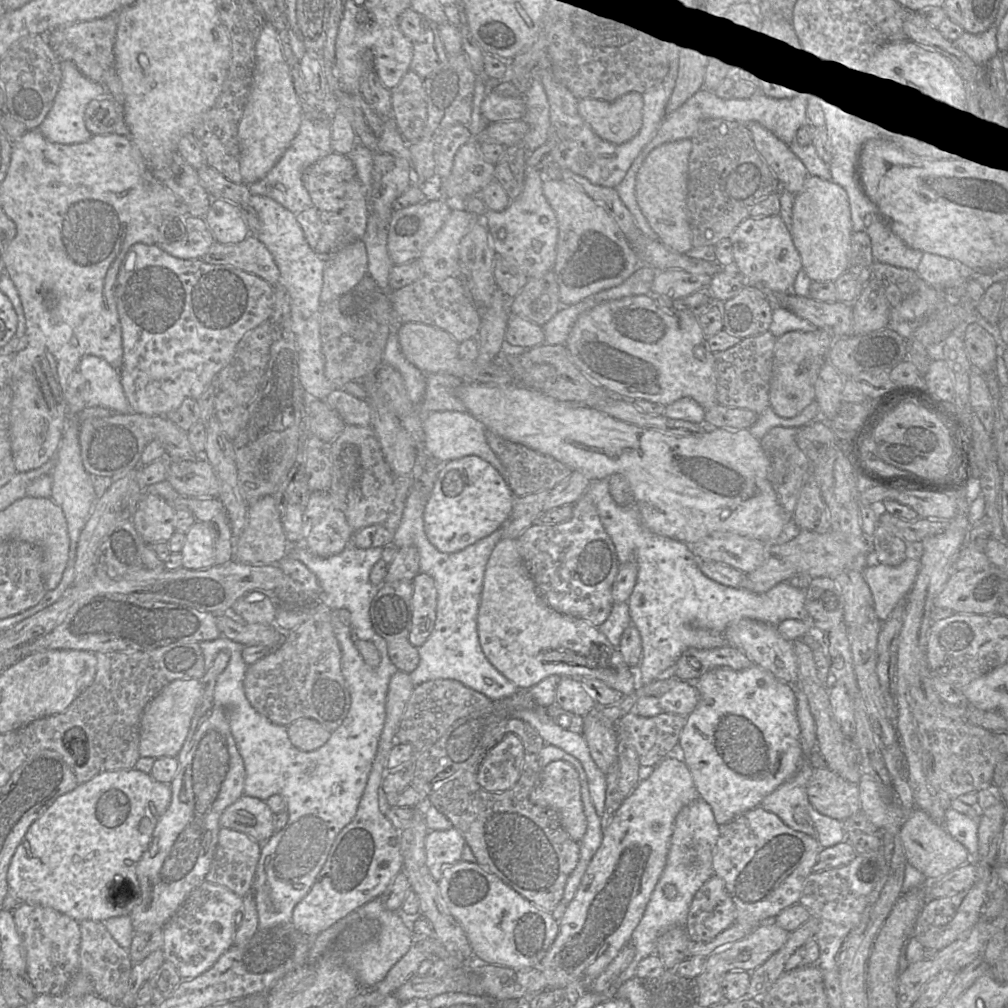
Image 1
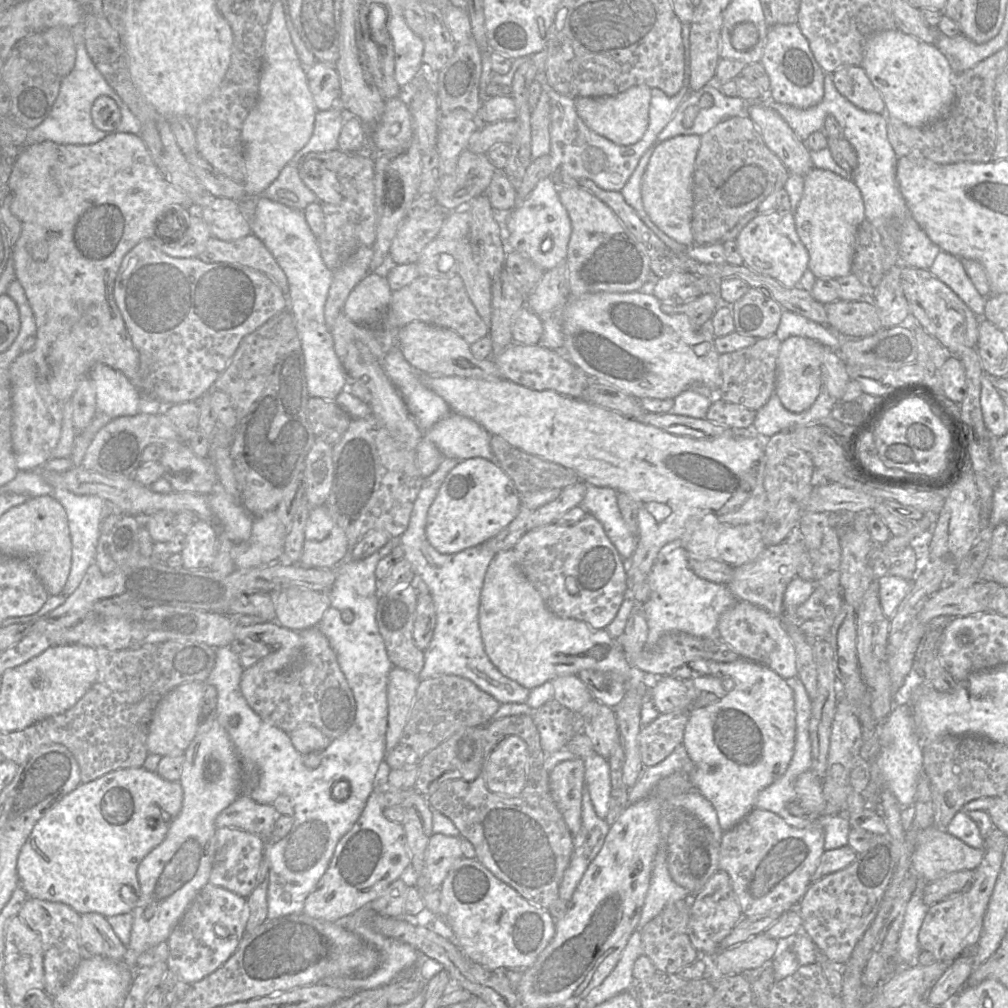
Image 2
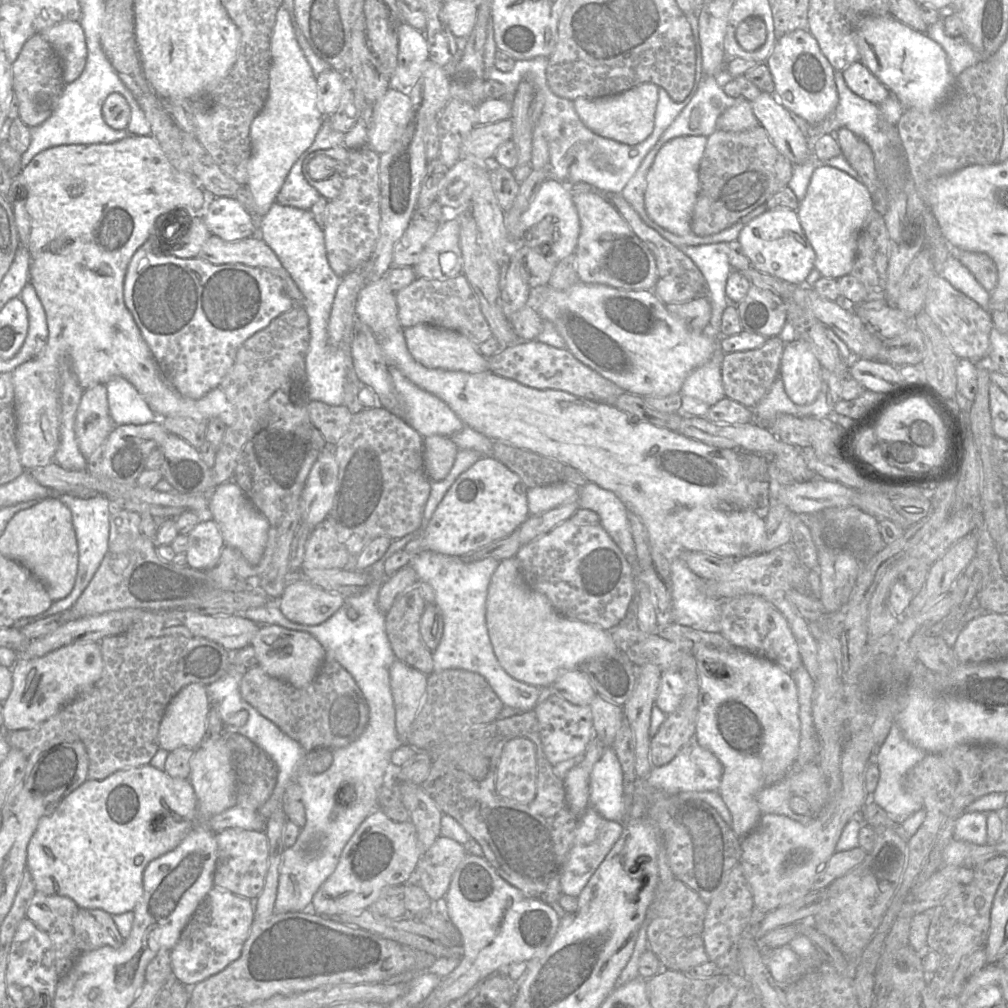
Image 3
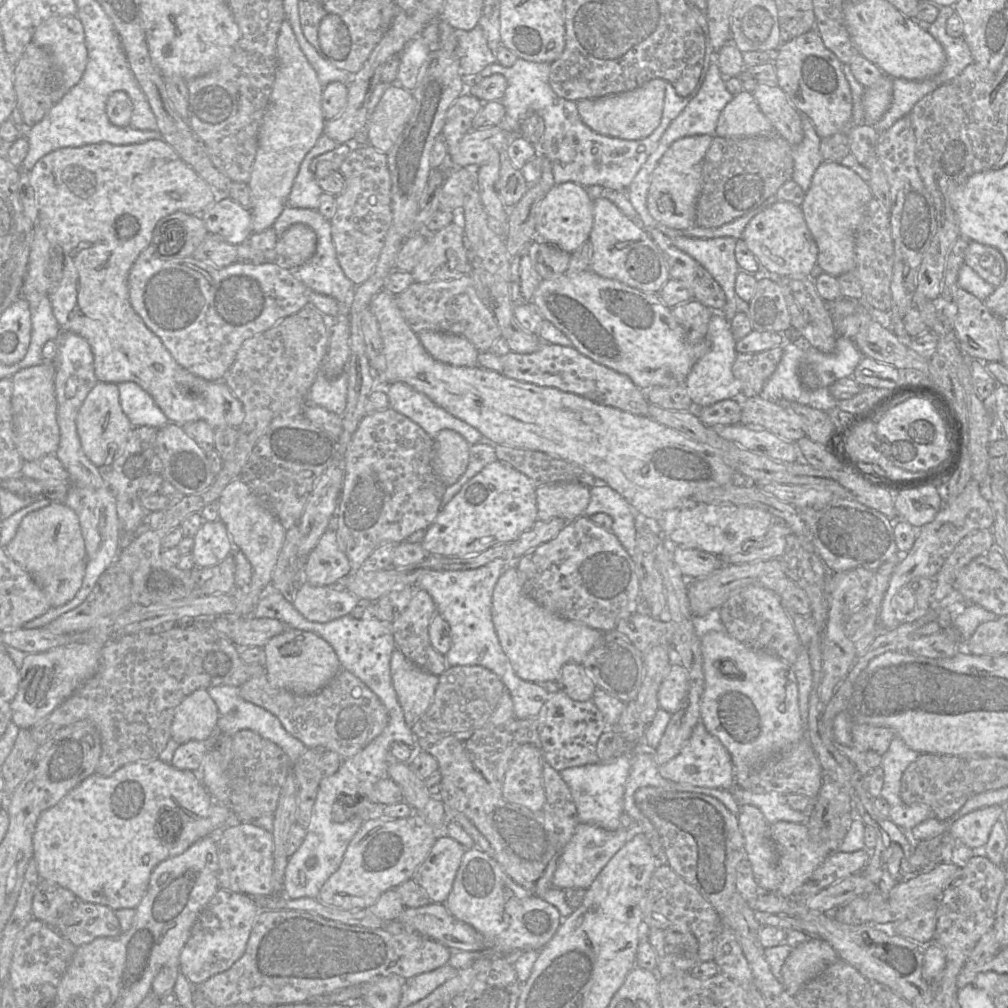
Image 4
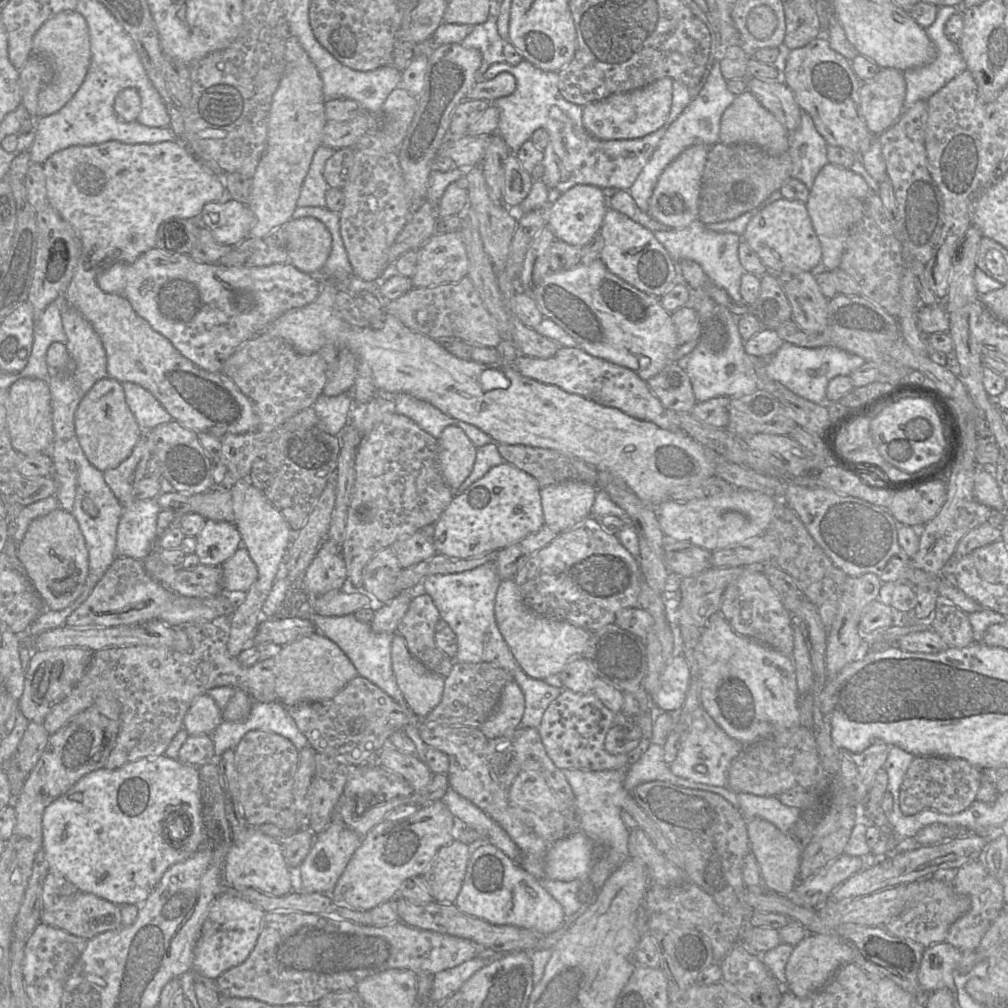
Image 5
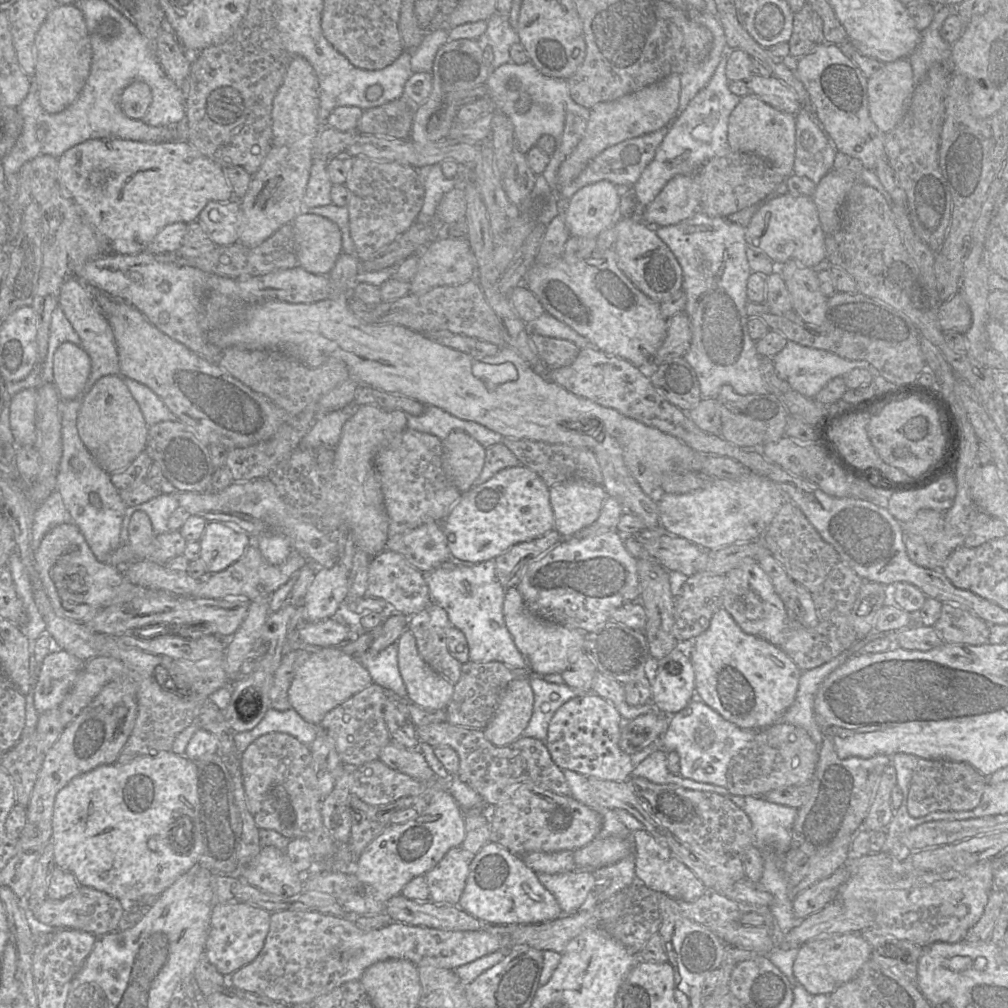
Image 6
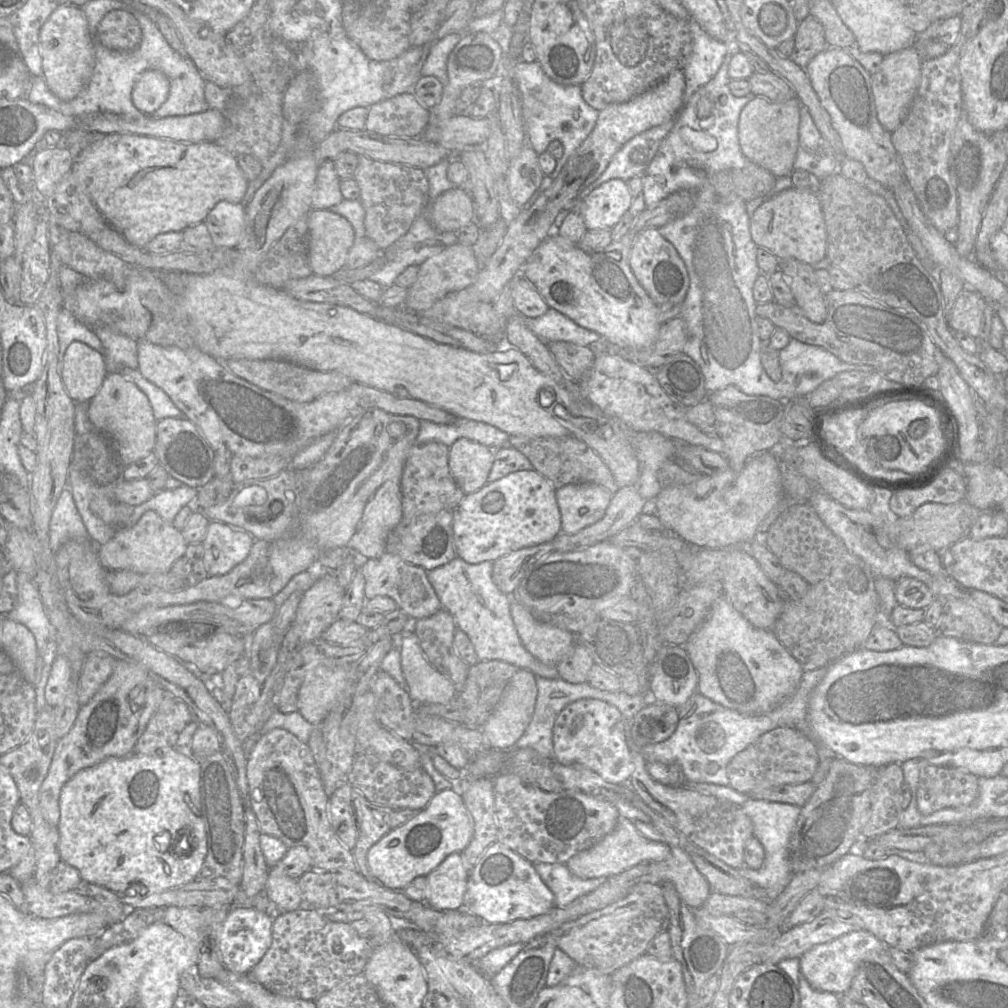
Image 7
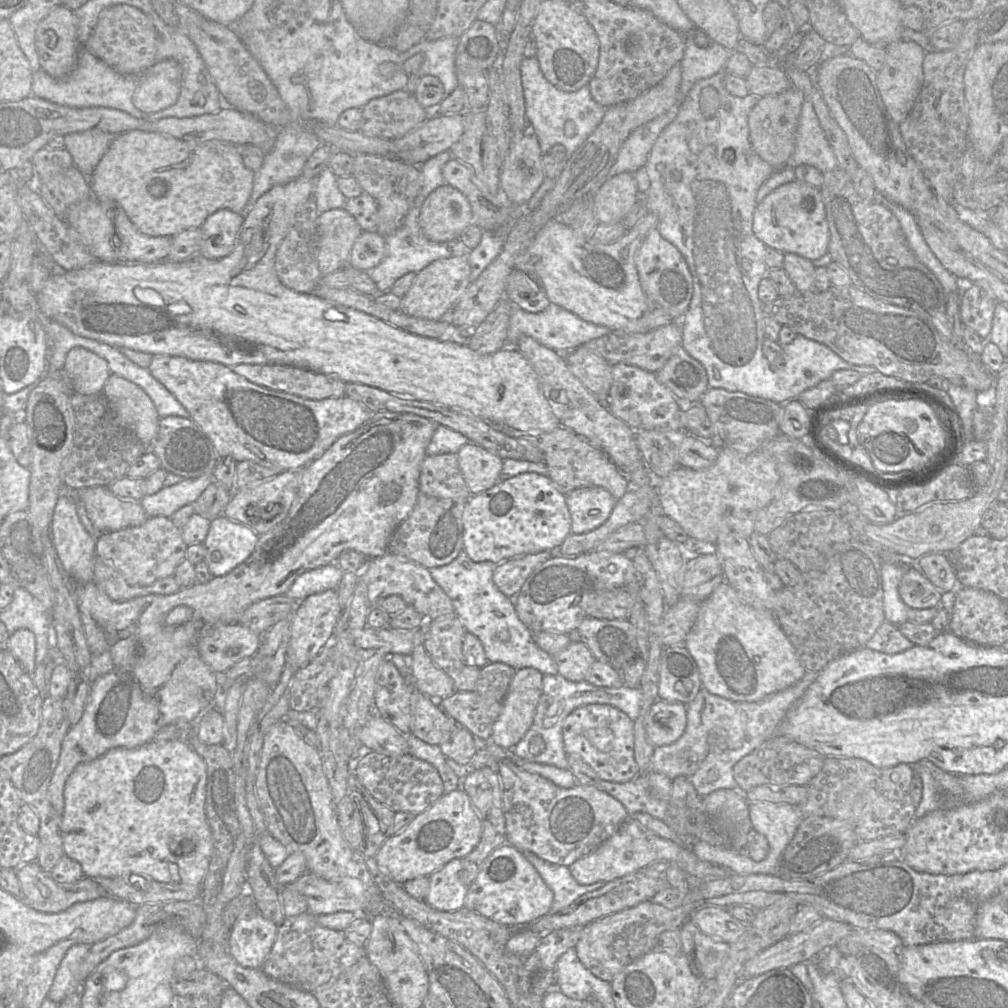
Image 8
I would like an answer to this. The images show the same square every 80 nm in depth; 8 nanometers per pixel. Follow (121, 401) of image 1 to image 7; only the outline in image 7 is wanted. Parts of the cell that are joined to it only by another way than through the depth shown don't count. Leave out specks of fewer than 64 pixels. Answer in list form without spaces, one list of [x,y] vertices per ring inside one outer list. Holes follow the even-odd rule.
[[[126,367],[121,369],[119,373],[126,380],[134,383],[147,396],[157,421],[165,418],[187,419],[170,397],[161,388],[143,377],[138,369]]]

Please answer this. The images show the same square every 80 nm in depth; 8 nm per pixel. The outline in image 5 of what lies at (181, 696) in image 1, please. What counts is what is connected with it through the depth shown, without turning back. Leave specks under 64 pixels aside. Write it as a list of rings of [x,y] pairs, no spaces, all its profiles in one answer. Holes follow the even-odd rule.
[[[207,694],[197,696],[188,709],[183,729],[189,736],[211,735],[222,722],[222,711]]]

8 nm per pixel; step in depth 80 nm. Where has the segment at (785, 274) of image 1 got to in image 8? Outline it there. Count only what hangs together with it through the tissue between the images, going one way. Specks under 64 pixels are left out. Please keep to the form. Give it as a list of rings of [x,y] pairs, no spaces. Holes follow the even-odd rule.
[[[796,179],[779,186],[757,204],[752,230],[767,247],[784,254],[794,253],[810,261],[819,259],[827,253],[829,245],[829,228],[820,188]]]

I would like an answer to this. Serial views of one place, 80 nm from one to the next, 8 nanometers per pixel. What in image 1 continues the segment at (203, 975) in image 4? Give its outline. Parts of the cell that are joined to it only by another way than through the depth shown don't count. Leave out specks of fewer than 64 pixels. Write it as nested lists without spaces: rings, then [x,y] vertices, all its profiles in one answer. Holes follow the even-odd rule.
[[[205,881],[186,898],[163,926],[163,954],[174,964],[182,980],[191,980],[210,969],[233,946],[238,927],[235,915],[242,909],[242,898],[225,886]]]

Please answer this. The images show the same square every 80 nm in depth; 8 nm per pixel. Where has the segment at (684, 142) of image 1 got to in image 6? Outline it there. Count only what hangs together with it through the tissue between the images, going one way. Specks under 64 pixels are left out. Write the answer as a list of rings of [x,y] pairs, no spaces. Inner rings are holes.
[[[701,169],[690,176],[676,175],[641,211],[640,220],[655,227],[674,225],[698,211],[701,198]]]

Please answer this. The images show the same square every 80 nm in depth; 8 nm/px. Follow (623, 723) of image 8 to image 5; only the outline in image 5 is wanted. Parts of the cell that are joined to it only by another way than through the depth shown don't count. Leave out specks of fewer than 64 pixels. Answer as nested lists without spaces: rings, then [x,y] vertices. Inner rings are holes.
[[[562,689],[543,714],[538,732],[547,755],[561,770],[580,769],[589,771],[628,769],[626,754],[611,755],[604,748],[608,731],[615,725],[615,714],[593,692],[575,693]]]

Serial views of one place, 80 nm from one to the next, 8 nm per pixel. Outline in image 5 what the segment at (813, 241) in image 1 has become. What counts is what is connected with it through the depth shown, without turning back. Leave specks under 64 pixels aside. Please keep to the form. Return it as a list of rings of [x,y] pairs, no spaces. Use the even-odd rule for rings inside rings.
[[[827,163],[818,172],[805,205],[821,245],[821,263],[828,271],[840,268],[849,233],[861,219],[865,201],[871,192],[865,180],[848,168]]]

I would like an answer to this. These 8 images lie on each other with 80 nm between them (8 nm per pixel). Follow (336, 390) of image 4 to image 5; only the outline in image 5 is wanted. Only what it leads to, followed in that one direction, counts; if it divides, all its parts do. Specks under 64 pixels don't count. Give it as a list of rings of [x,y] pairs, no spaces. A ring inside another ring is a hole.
[[[349,392],[337,396],[321,394],[312,408],[319,418],[318,428],[333,436],[339,436],[350,422],[352,397]]]

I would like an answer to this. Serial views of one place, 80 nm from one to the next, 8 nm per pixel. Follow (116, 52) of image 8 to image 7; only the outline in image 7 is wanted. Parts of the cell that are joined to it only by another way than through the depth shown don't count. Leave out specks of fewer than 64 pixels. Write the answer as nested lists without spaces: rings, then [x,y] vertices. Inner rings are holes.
[[[111,10],[99,22],[94,39],[111,50],[131,51],[140,44],[142,29],[131,13]]]

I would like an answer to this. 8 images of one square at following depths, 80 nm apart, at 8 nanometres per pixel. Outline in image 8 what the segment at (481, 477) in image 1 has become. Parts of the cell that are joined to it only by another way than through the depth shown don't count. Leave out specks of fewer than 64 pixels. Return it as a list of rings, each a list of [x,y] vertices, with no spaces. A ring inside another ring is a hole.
[[[523,473],[472,495],[463,512],[463,551],[474,562],[502,563],[542,551],[556,551],[571,534],[565,495],[548,476]]]

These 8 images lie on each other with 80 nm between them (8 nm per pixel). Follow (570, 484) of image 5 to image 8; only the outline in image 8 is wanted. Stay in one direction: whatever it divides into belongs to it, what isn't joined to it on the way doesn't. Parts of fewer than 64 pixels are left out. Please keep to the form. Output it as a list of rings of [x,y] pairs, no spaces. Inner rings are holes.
[[[587,487],[575,489],[565,495],[571,516],[571,533],[584,534],[601,526],[610,516],[617,500],[605,489]]]

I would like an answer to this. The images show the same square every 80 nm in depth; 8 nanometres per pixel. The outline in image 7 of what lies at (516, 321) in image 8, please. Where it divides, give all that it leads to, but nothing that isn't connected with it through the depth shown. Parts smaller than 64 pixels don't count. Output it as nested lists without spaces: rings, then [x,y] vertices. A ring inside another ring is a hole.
[[[552,308],[540,317],[523,318],[526,326],[545,343],[564,341],[590,348],[603,339],[598,333],[579,326]]]

